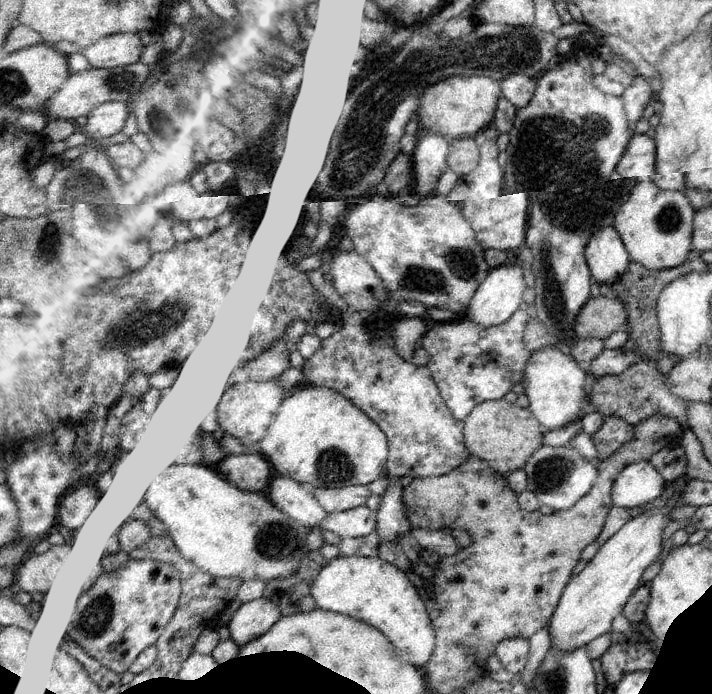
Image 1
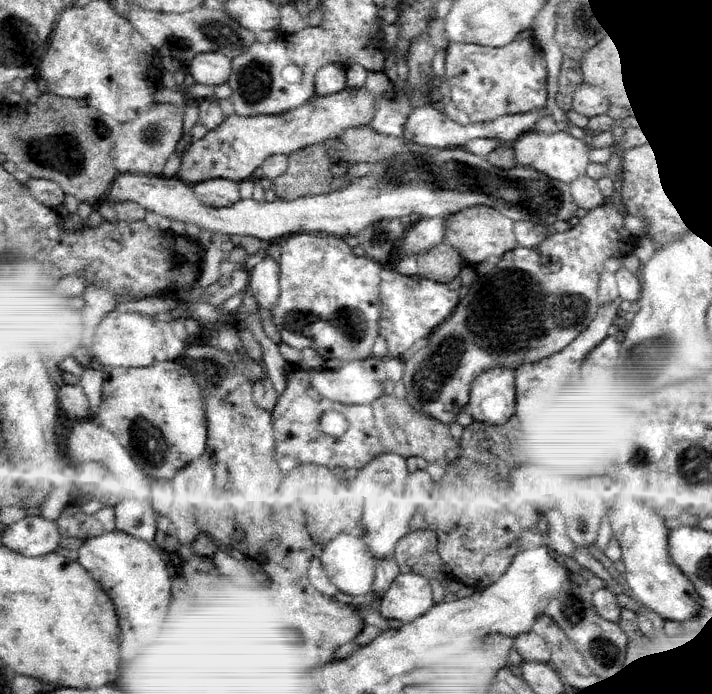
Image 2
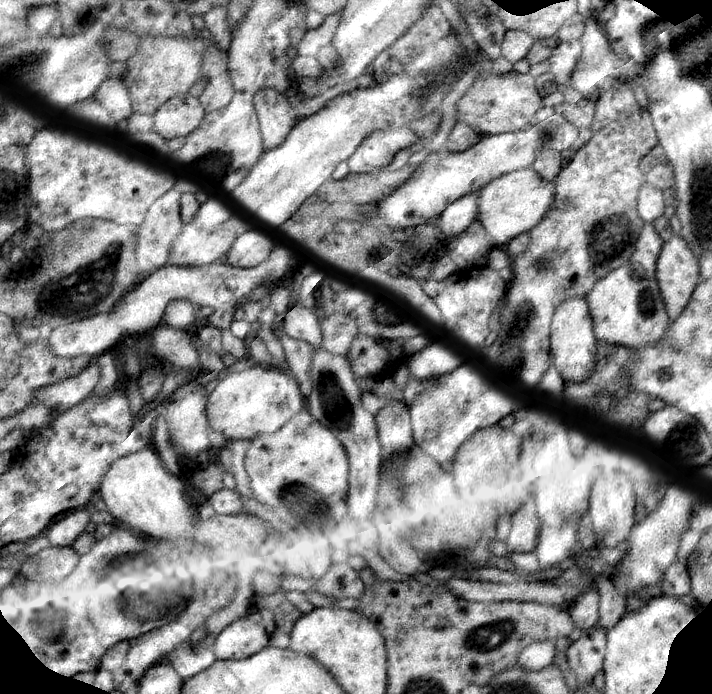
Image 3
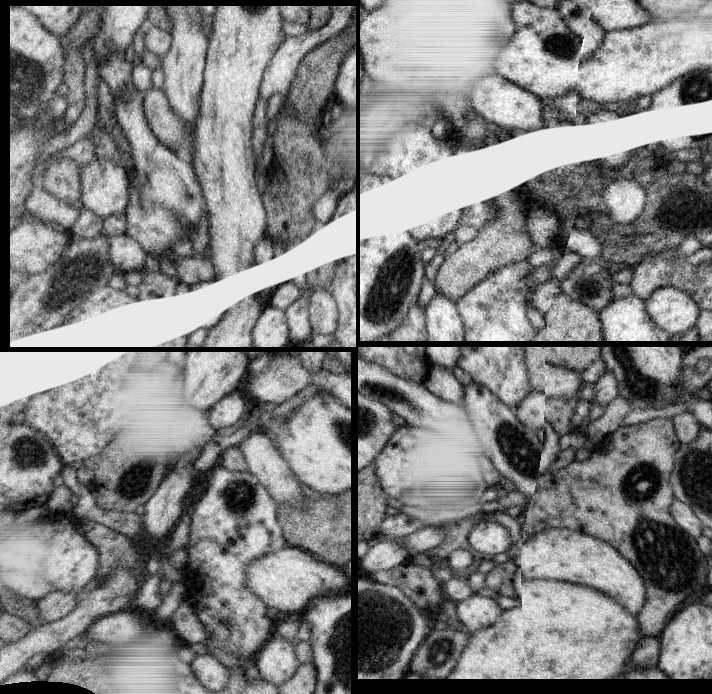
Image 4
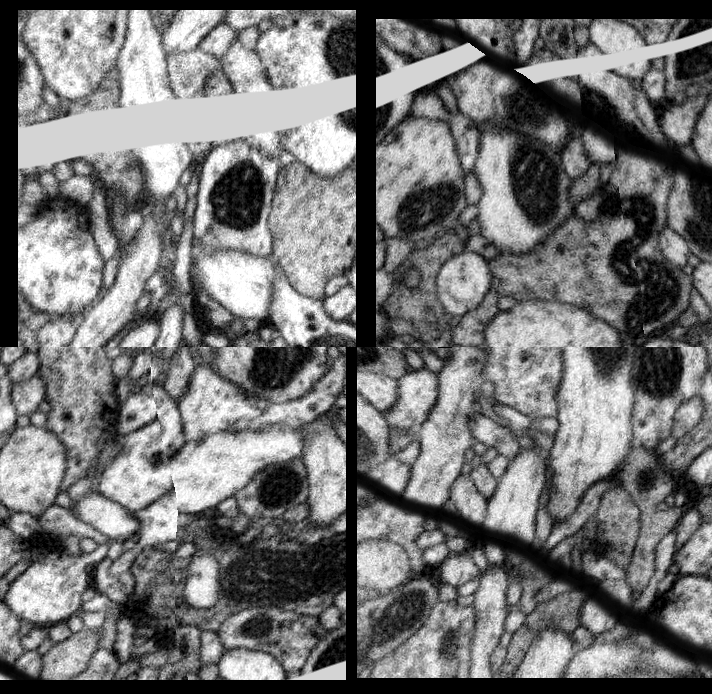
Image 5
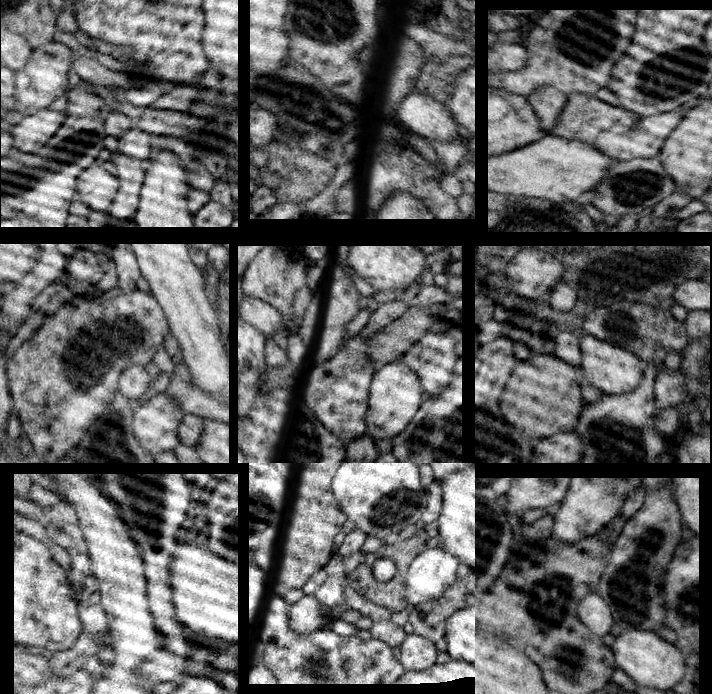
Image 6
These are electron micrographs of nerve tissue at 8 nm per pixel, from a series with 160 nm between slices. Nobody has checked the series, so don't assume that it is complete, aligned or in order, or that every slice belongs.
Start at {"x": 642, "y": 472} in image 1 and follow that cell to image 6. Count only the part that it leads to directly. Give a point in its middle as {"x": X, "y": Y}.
{"x": 611, "y": 369}

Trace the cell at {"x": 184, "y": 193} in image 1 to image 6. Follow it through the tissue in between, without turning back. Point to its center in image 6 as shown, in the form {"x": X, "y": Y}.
{"x": 247, "y": 345}

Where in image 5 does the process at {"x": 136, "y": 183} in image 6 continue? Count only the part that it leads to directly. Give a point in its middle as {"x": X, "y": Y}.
{"x": 474, "y": 507}

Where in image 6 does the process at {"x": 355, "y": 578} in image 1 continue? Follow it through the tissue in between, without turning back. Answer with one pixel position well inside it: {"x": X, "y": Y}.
{"x": 505, "y": 680}

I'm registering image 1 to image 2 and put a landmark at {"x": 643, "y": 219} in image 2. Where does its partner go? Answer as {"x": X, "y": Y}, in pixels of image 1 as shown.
{"x": 609, "y": 20}

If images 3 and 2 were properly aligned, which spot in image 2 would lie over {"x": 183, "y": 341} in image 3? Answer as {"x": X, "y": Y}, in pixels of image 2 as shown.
{"x": 134, "y": 240}

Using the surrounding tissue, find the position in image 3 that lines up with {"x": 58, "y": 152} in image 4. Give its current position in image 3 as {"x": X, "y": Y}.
{"x": 171, "y": 56}

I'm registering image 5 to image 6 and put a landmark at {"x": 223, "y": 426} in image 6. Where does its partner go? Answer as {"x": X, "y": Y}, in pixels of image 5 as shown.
{"x": 231, "y": 30}

